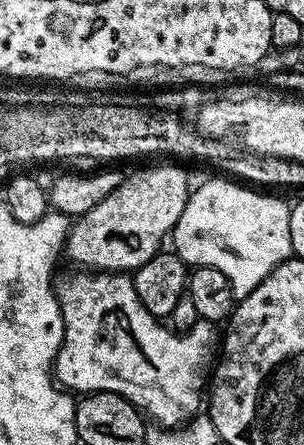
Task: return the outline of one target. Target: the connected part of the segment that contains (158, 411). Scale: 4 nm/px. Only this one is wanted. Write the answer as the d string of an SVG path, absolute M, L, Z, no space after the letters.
M73 272L77 274L69 274L66 278L59 277L55 282L55 291L57 302L61 305L61 315L63 316L63 324L65 325L65 335L63 336L63 344L61 350L57 353L57 361L53 364L53 373L56 381L60 383L66 391L76 392L78 395L86 394L118 394L123 396L130 404L136 406L142 415L148 416L158 426L168 428L181 428L190 420L197 417L203 406L203 391L207 386L207 378L201 375L201 370L197 366L201 366L205 362L205 353L209 350L209 345L213 342L214 323L197 321L190 331L185 333L174 333L172 329L164 321L155 319L151 316L151 312L147 312L147 308L143 308L143 304L139 304L139 296L133 287L132 277L125 272Z

